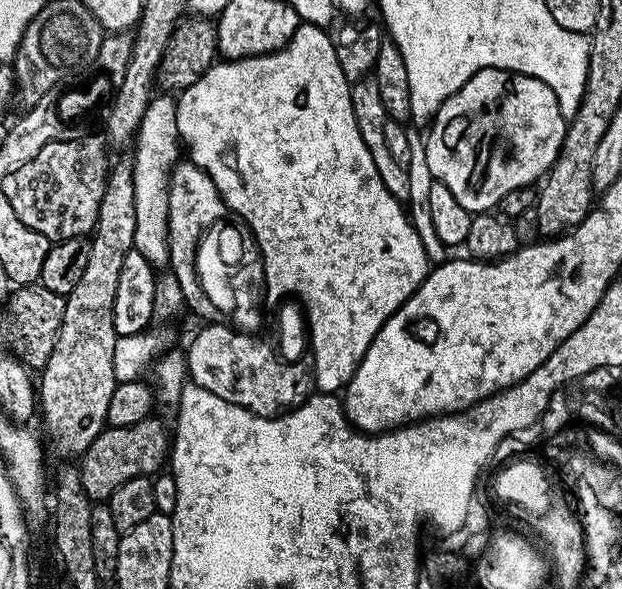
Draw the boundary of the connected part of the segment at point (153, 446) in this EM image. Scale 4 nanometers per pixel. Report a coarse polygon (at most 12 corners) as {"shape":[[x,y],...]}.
{"shape":[[154,415],[106,427],[80,457],[91,502],[167,464],[168,425]]}

